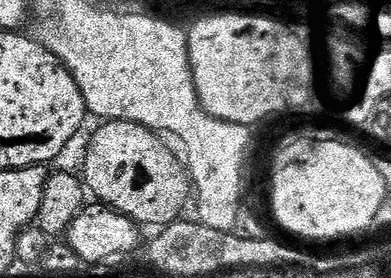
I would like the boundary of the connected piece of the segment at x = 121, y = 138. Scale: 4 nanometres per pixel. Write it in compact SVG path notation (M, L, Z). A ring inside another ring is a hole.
M129 120L101 123L92 133L90 150L86 150L86 166L82 183L97 196L101 205L112 208L137 225L163 226L178 220L182 202L190 194L190 177L182 163L150 128Z

